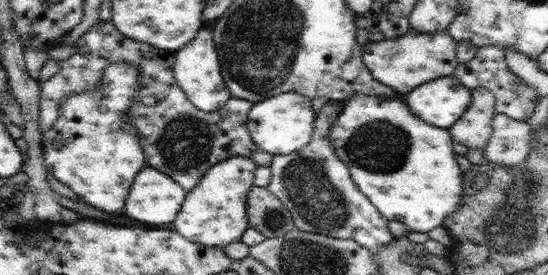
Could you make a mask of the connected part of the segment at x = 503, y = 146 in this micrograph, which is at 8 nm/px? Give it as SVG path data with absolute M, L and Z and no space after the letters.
M502 113L494 114L493 134L484 148L487 162L498 166L518 166L528 158L531 147L531 126Z

